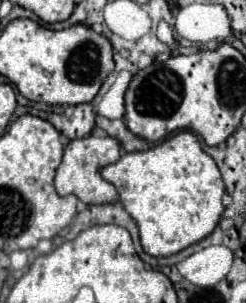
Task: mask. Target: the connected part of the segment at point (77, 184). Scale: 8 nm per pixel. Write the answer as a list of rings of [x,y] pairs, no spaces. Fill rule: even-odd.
[[[84,136],[84,138],[76,138],[70,140],[68,146],[64,148],[64,156],[62,162],[56,170],[56,178],[54,178],[54,186],[56,192],[60,196],[68,196],[74,194],[78,196],[84,204],[106,204],[112,202],[116,198],[116,188],[106,182],[100,176],[100,170],[112,162],[116,162],[120,158],[120,142],[112,136]]]

